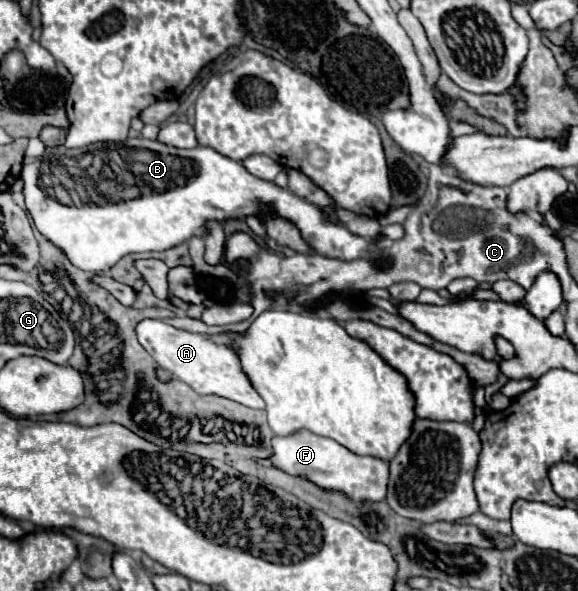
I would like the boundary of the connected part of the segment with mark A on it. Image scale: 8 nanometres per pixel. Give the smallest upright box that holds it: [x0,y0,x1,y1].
[135,319,265,409]

